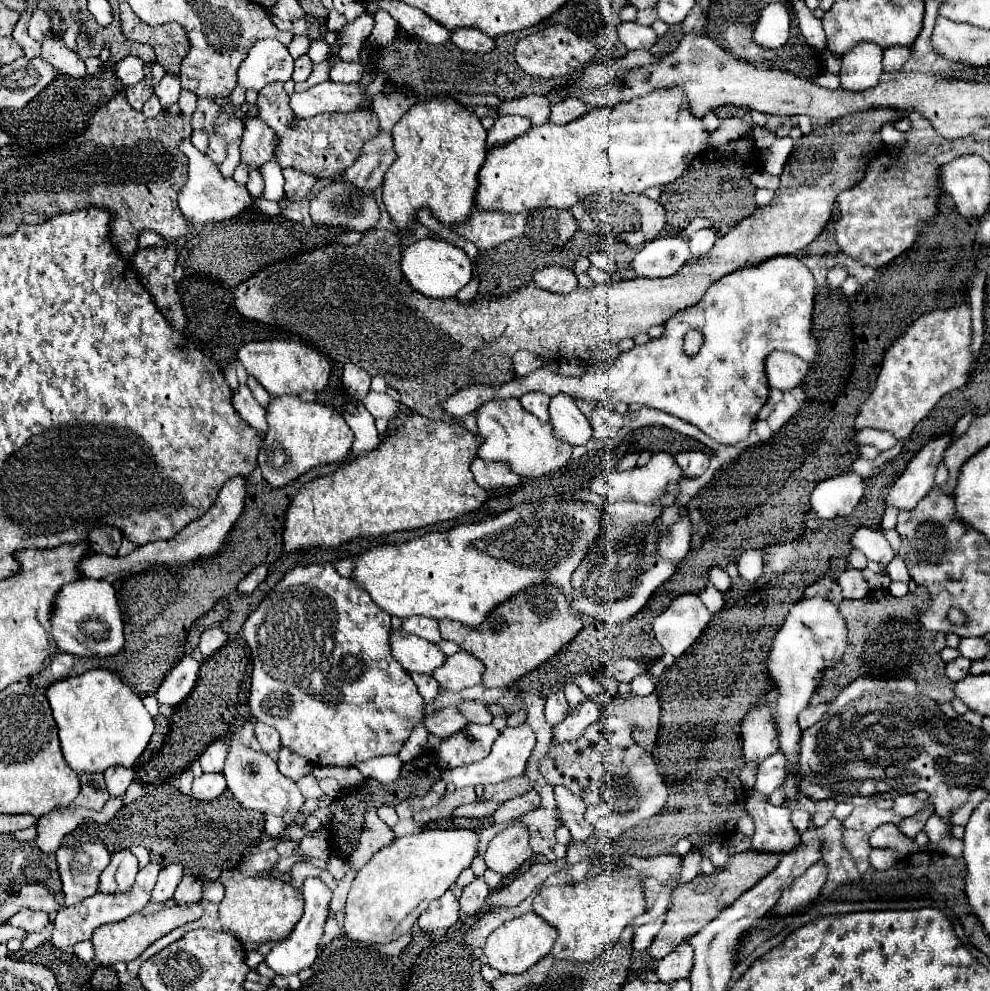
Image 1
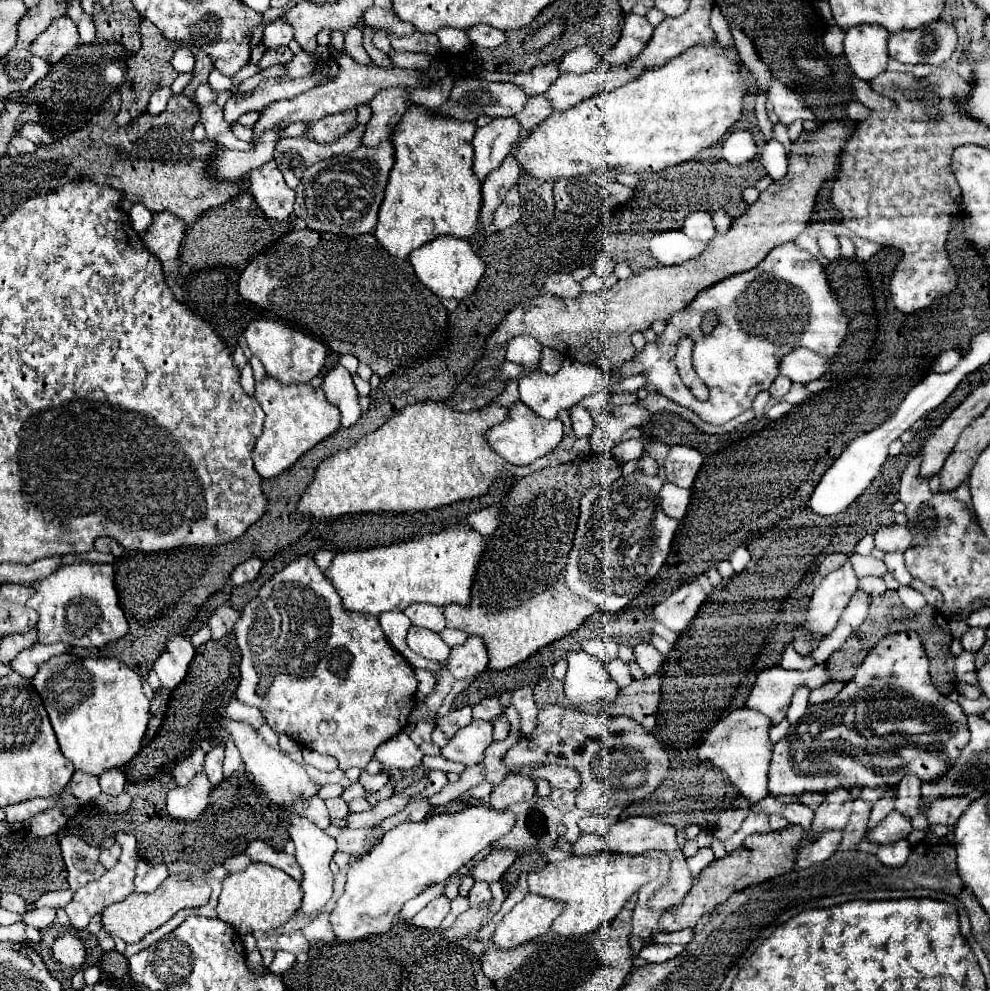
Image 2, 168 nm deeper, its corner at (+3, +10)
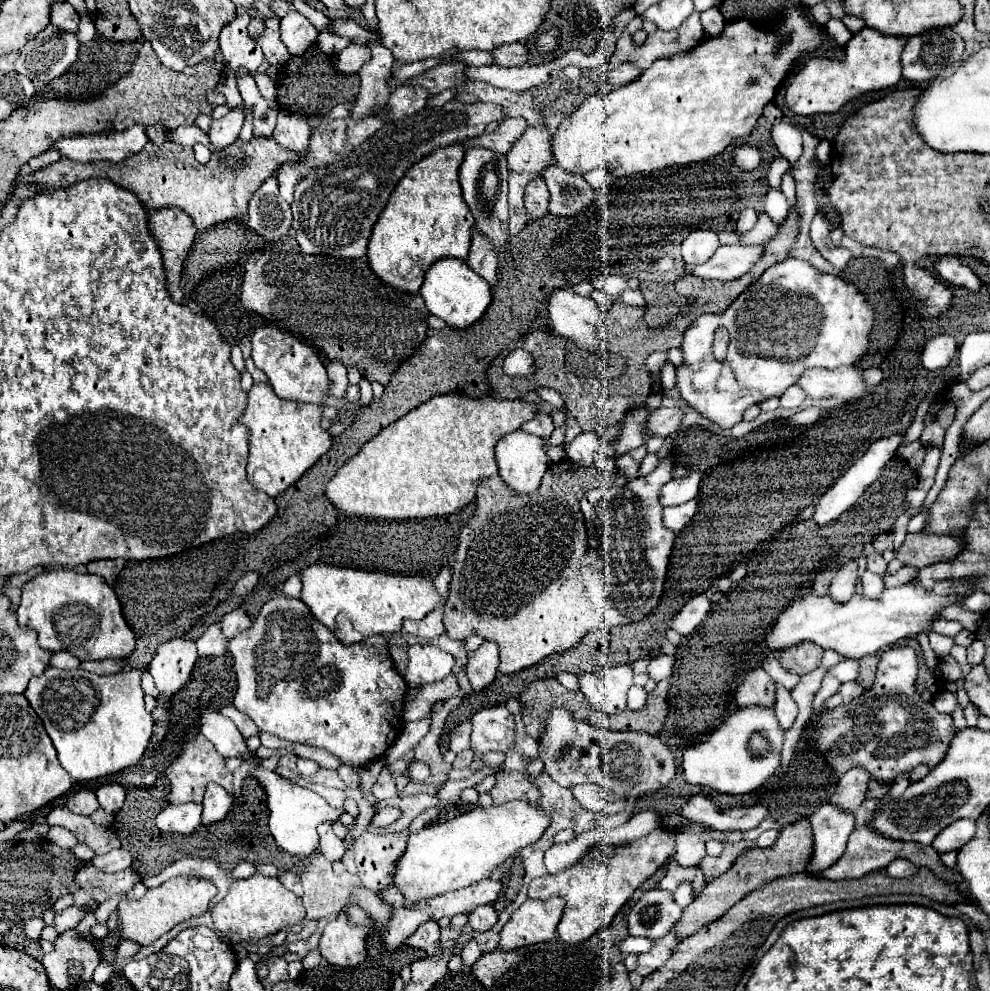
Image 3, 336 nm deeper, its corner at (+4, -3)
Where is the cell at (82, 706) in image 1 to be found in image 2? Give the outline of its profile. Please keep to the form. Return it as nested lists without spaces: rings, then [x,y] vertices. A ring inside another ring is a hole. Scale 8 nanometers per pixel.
[[[57,655],[39,667],[33,685],[43,699],[63,755],[77,771],[101,775],[109,767],[123,767],[139,751],[149,721],[149,699],[141,691],[141,675],[119,659]]]

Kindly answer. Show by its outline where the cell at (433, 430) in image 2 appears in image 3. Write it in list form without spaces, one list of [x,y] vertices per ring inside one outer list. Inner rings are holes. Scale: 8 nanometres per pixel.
[[[460,394],[434,396],[428,402],[416,406],[400,420],[386,426],[376,438],[372,438],[364,448],[350,458],[336,476],[328,482],[326,496],[342,512],[352,516],[386,518],[386,520],[412,520],[412,518],[432,518],[446,516],[462,510],[476,494],[482,476],[492,476],[498,472],[494,448],[496,442],[522,426],[522,422],[532,420],[538,414],[538,406],[526,400],[500,400],[492,396],[468,398]]]

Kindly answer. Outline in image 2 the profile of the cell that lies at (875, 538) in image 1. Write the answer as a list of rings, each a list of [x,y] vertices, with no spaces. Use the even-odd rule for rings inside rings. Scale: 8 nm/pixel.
[[[891,525],[891,527],[881,527],[873,533],[875,547],[881,551],[905,551],[911,543],[909,529],[905,525]]]

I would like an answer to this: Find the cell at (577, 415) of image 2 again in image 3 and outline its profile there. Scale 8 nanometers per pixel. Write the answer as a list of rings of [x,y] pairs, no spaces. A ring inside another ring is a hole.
[[[582,432],[578,434],[568,446],[566,446],[566,454],[572,462],[578,462],[582,466],[594,466],[596,462],[596,454],[602,450],[602,442],[600,438],[596,438],[596,434],[592,432]]]

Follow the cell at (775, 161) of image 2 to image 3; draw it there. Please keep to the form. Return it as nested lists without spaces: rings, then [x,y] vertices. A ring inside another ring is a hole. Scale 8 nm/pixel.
[[[768,190],[766,194],[766,214],[770,216],[770,220],[780,226],[786,216],[788,216],[788,204],[786,204],[786,198],[782,194],[782,190]]]

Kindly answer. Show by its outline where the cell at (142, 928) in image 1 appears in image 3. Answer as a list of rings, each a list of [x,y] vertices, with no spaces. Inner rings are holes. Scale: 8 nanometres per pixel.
[[[178,876],[156,888],[148,888],[142,898],[138,900],[126,898],[118,904],[120,936],[132,942],[138,942],[140,946],[148,946],[156,942],[160,936],[164,936],[168,930],[172,930],[176,924],[202,916],[216,894],[218,894],[218,888],[210,880],[196,878],[196,876]]]

